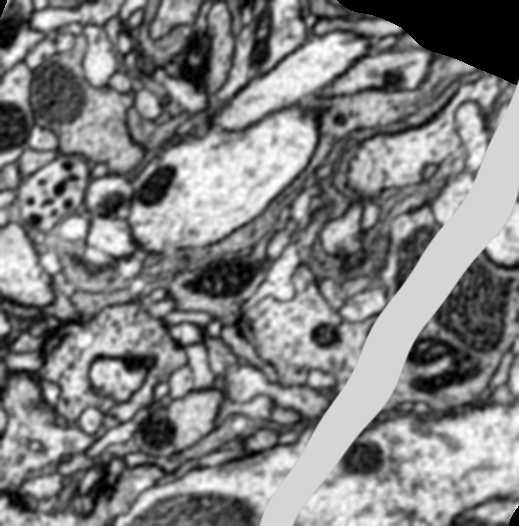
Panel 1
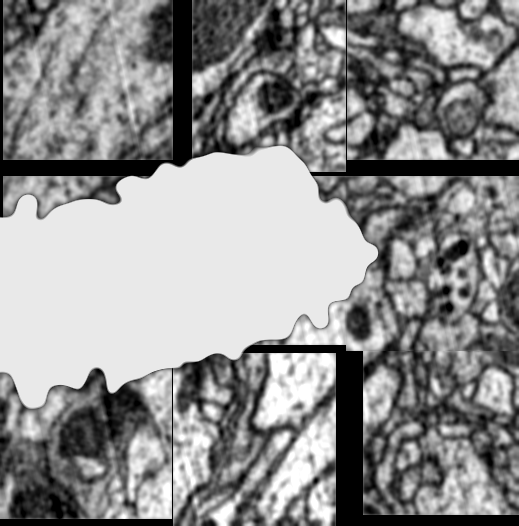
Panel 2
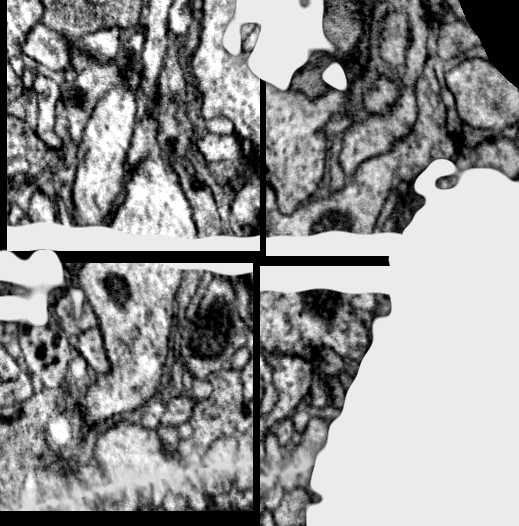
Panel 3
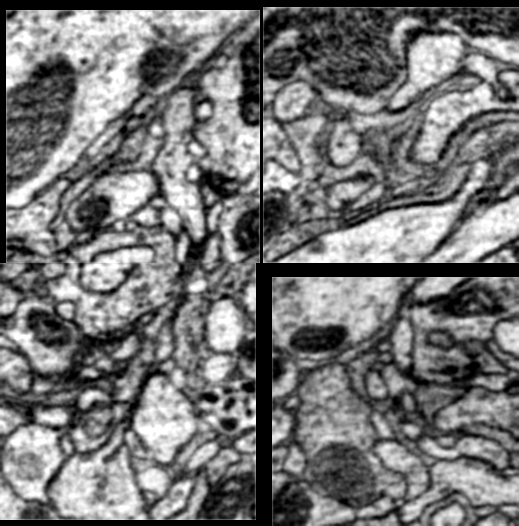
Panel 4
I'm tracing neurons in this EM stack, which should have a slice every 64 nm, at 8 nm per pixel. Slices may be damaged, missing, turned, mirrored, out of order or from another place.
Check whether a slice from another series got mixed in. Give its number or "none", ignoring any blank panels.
none

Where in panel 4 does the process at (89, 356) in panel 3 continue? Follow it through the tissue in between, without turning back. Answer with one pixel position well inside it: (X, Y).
(224, 323)

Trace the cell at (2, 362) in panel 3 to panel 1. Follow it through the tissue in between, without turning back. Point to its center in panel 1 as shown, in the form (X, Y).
(8, 178)

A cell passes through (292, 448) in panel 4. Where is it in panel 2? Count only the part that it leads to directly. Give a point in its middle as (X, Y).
(492, 312)

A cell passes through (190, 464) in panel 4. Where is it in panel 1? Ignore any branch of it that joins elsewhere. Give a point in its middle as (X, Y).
(3, 198)

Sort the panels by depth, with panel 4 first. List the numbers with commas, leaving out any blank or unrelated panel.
4, 1, 2, 3

